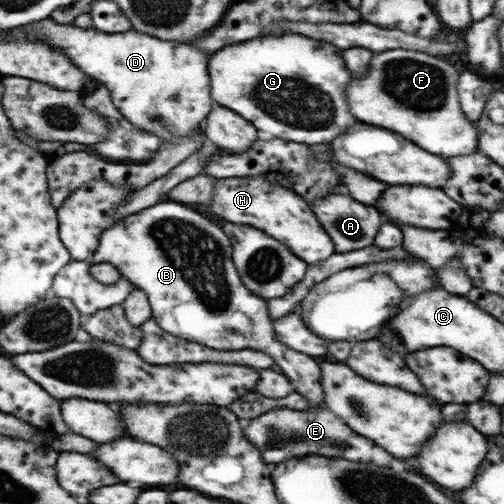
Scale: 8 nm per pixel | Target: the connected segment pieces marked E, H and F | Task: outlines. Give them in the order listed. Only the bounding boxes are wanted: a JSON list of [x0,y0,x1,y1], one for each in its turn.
[[243,405,396,468],[208,176,337,263],[346,49,480,158]]

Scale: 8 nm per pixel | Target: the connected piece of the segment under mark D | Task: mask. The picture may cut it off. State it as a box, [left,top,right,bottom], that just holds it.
[18,17,213,141]

